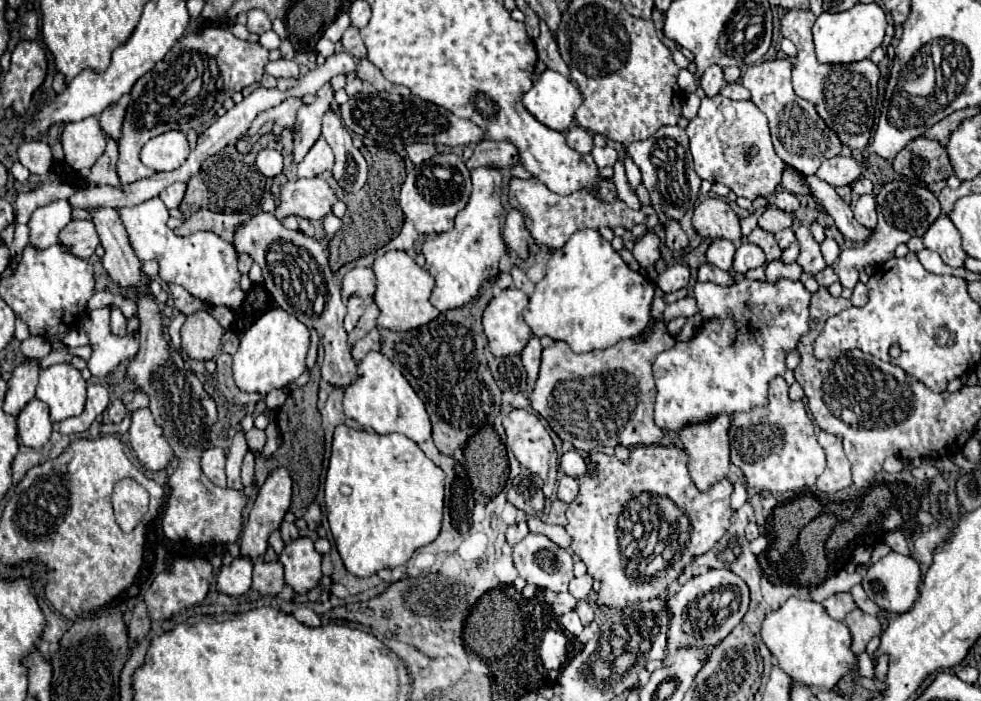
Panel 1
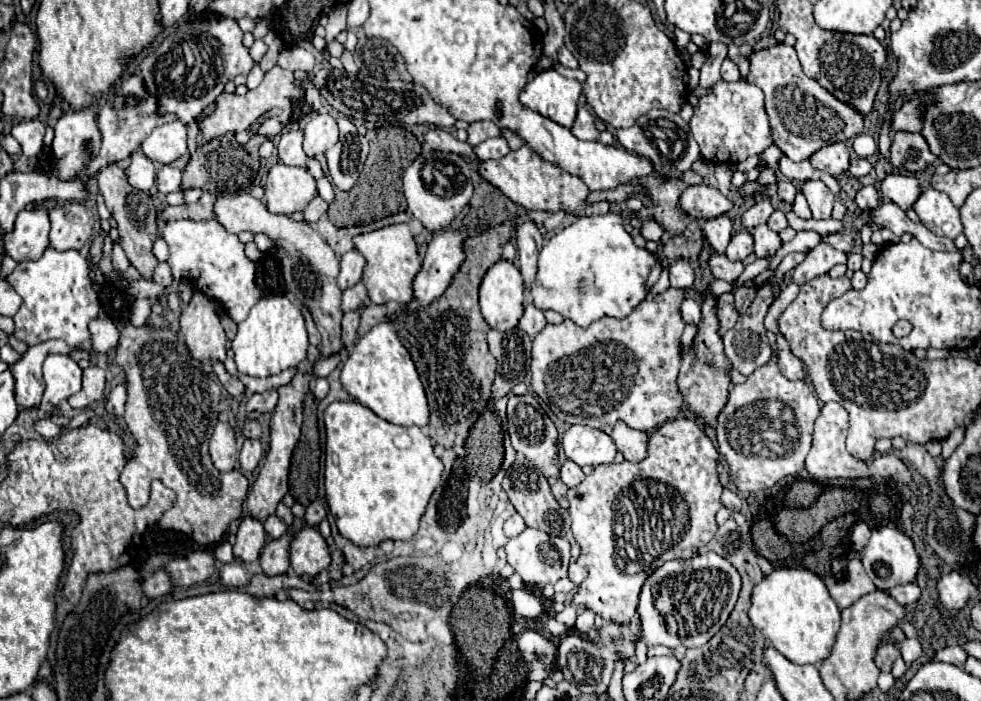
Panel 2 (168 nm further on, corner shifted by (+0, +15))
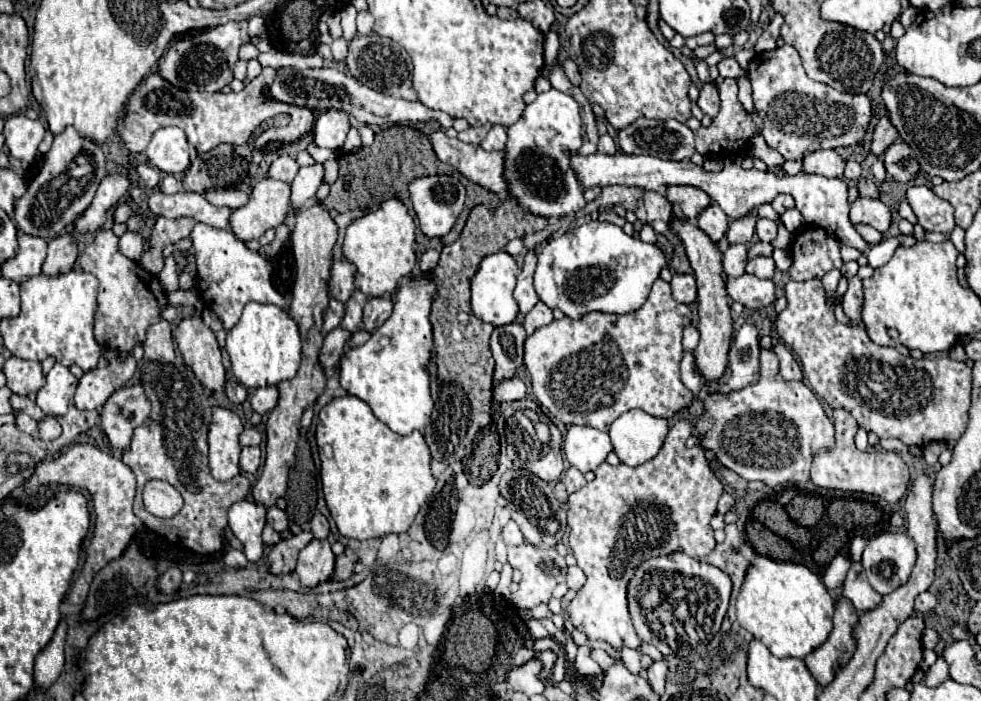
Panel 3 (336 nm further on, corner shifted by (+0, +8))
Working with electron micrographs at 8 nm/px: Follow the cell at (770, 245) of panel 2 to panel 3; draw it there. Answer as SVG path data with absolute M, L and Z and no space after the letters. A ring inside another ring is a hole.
M756 257L756 259L748 261L746 273L756 275L758 279L772 279L774 269L776 269L776 265L774 265L772 257Z

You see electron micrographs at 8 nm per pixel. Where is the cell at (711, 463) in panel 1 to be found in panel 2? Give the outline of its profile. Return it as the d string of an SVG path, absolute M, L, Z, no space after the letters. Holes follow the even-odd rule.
M706 296L702 302L702 320L698 324L698 334L692 342L692 350L682 356L682 368L678 374L678 388L682 394L684 406L692 416L700 418L704 426L712 428L716 424L716 416L722 412L724 404L728 402L728 386L730 386L728 368L730 368L730 362L724 354L722 338L718 336L716 300L712 296ZM710 362L714 366L708 366Z

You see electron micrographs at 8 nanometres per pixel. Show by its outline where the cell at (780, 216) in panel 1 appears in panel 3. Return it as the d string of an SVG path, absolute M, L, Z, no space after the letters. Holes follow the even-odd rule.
M746 215L742 219L736 219L730 223L728 227L728 233L726 233L726 239L730 245L736 245L736 243L748 243L754 235L754 225L756 225L756 219L752 219L752 215Z

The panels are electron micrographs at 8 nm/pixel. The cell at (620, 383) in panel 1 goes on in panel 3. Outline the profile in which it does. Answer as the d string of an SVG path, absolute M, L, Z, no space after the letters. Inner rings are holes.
M662 279L654 281L646 303L634 313L610 315L592 311L580 319L554 319L550 325L536 329L524 343L524 363L532 379L532 393L542 407L566 425L588 425L608 431L614 419L636 407L650 415L672 419L674 413L694 401L692 393L680 381L680 361L684 355L682 331L690 321L690 307L674 301L670 283Z

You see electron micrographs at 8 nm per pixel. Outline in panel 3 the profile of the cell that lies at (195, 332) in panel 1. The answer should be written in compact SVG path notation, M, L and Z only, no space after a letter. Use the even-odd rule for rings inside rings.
M200 317L184 319L174 331L174 341L184 357L184 363L194 371L196 379L208 391L222 391L226 371L216 335L202 323Z

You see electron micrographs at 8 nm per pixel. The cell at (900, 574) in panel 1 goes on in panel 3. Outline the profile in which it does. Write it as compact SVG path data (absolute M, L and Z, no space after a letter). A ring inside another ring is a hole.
M882 533L874 537L862 555L868 581L880 595L888 595L904 585L914 563L916 547L906 533Z

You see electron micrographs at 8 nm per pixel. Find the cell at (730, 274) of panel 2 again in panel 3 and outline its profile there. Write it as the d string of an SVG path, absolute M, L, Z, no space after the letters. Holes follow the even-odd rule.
M742 275L742 277L728 277L726 281L726 291L728 295L742 303L744 307L750 307L750 309L762 309L762 307L768 307L774 303L776 299L776 289L774 289L774 283L772 281L764 281L764 279L756 279L754 275Z

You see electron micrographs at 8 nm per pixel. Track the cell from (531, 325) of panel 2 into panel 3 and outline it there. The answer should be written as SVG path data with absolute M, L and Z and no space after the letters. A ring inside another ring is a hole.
M538 301L538 303L534 305L534 309L524 317L524 329L526 329L528 335L532 335L538 327L548 325L548 323L552 323L552 321L554 321L552 309L550 309L544 301Z

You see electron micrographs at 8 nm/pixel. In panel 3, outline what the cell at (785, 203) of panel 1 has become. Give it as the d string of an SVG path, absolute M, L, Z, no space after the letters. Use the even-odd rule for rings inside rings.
M778 195L774 201L772 201L772 207L778 215L784 215L784 211L792 209L794 207L794 199L790 195Z

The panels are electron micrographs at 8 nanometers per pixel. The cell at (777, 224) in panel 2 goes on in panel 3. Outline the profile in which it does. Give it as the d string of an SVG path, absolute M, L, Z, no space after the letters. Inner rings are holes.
M758 219L756 221L756 235L760 241L774 241L776 239L776 221L772 219Z

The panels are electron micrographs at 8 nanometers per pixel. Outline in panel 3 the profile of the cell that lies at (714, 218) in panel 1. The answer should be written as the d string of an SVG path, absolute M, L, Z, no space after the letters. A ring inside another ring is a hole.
M688 185L666 187L666 199L686 219L696 219L700 211L712 203L704 191L700 191L698 187L688 187Z

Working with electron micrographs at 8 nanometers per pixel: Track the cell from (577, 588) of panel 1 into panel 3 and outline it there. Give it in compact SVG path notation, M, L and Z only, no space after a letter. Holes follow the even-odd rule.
M570 565L570 567L568 567L566 581L568 581L568 587L570 587L572 591L578 591L578 589L584 585L584 581L586 581L584 571L582 571L578 565Z

